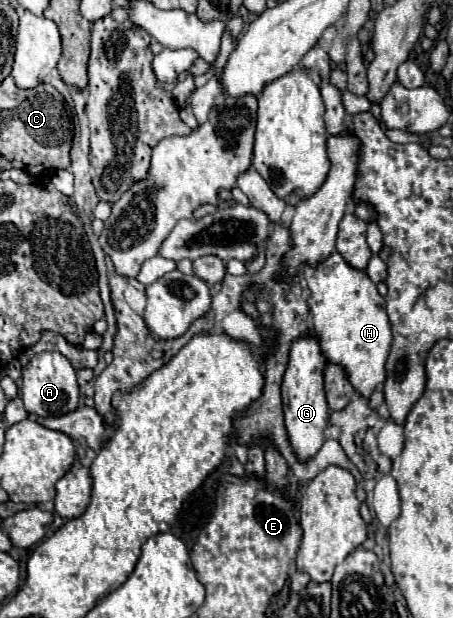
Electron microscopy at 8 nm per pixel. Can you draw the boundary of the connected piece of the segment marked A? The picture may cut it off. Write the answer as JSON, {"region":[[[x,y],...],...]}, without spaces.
{"region":[[[43,351],[37,353],[27,367],[23,367],[23,385],[21,385],[21,399],[29,415],[35,417],[61,417],[71,413],[79,405],[79,385],[77,385],[77,371],[63,357],[59,351]]]}

